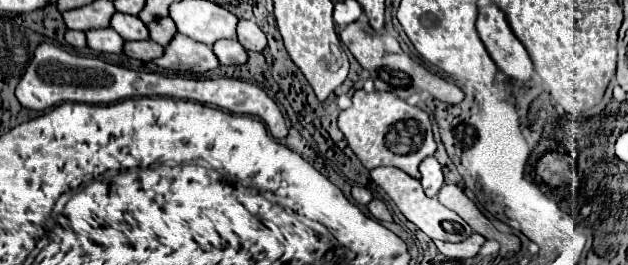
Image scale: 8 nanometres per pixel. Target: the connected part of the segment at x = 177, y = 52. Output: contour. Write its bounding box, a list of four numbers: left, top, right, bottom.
[155,33,219,73]

